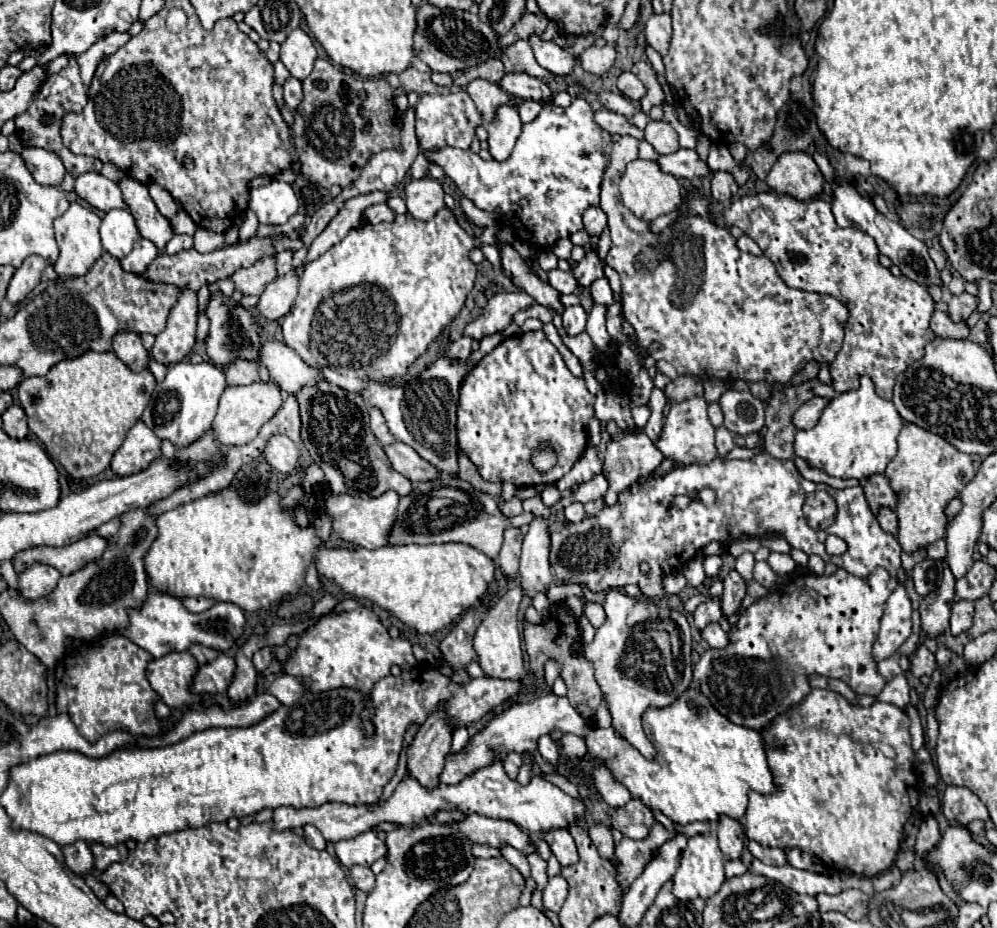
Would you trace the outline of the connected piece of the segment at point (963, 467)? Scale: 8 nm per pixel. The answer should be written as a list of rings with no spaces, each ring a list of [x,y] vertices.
[[[906,424],[898,436],[898,454],[888,462],[886,478],[898,494],[898,542],[902,548],[920,548],[928,542],[946,536],[946,506],[958,498],[962,488],[976,476],[980,456],[958,452],[942,436],[932,434],[916,424]]]

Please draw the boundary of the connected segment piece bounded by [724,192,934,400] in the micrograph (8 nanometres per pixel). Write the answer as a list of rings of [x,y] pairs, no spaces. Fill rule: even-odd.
[[[764,192],[754,196],[742,196],[734,200],[728,208],[724,208],[726,226],[738,226],[746,236],[750,236],[766,258],[770,258],[782,276],[782,280],[796,290],[830,294],[838,300],[846,302],[850,308],[850,318],[846,322],[846,336],[842,348],[836,352],[836,358],[830,362],[832,388],[836,392],[848,392],[858,388],[860,376],[870,376],[878,396],[890,400],[894,378],[904,372],[914,360],[924,354],[926,342],[932,340],[930,332],[930,316],[934,314],[934,300],[926,288],[914,284],[910,278],[896,278],[888,268],[884,268],[878,260],[880,252],[870,236],[866,236],[858,228],[840,228],[834,220],[830,204],[826,200],[814,198],[808,202],[796,200],[786,194]]]

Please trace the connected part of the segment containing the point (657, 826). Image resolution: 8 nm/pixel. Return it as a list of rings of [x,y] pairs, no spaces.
[[[654,822],[654,828],[650,828],[650,836],[646,836],[646,840],[622,838],[622,842],[616,846],[614,860],[618,862],[618,882],[626,890],[642,874],[642,864],[650,860],[650,852],[654,852],[658,844],[666,844],[674,832],[676,830],[668,830],[660,822]]]

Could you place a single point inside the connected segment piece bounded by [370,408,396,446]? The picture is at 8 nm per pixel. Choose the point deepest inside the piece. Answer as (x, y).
(377, 423)

